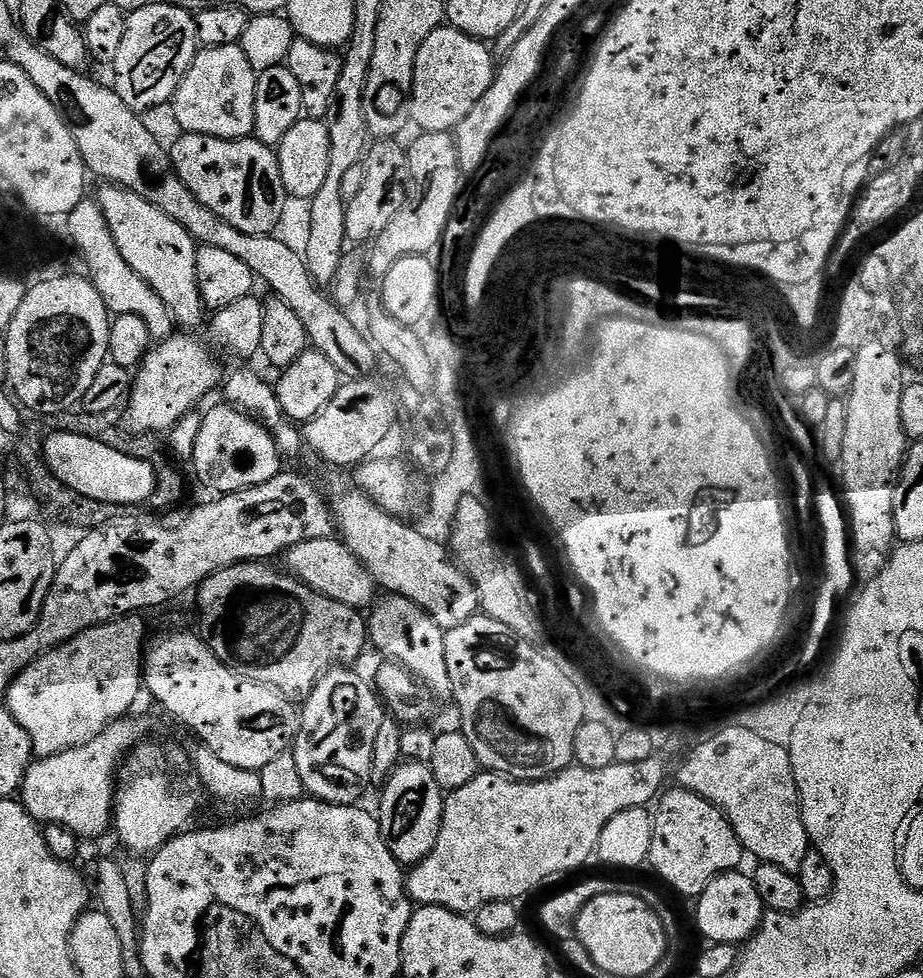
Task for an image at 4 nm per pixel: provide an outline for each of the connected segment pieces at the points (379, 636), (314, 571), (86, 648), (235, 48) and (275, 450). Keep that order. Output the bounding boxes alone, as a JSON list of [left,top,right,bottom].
[[366,594,451,697],[286,538,378,610],[6,614,146,760],[172,44,257,140],[191,402,282,494]]

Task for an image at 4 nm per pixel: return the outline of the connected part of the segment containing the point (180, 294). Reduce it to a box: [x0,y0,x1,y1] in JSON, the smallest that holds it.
[98,183,206,330]

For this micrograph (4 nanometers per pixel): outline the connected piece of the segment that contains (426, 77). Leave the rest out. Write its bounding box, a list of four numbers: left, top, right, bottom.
[410,26,498,132]

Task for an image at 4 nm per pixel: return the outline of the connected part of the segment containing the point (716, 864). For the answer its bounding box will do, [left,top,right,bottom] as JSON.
[647,786,746,898]

